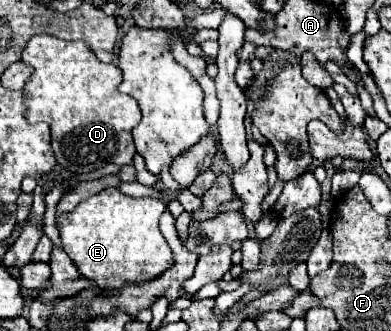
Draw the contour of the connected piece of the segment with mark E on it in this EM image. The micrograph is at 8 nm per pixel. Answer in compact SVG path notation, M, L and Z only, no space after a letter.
M106 188L88 200L82 200L72 212L60 214L56 218L56 226L60 230L64 252L72 258L84 278L94 280L100 288L122 288L124 284L140 284L158 278L174 264L172 250L158 230L158 220L164 210L166 206L156 198L130 198L124 196L118 188Z

